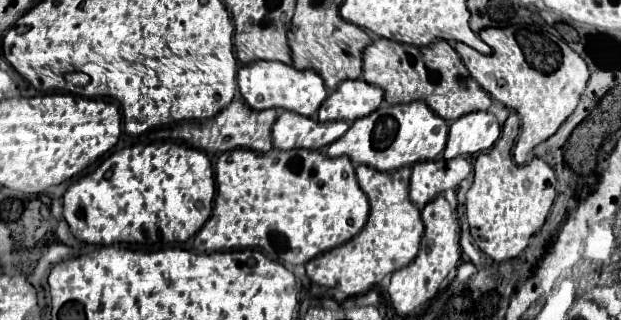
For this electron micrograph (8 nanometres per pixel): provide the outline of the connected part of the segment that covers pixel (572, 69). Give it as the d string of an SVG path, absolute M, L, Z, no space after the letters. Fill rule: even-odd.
M537 25L521 27L521 45L517 43L517 33L513 27L489 27L479 33L479 37L493 47L491 55L481 55L479 51L467 47L465 43L453 43L455 51L461 55L471 77L479 83L483 91L491 95L493 101L515 111L521 117L521 131L515 143L513 159L517 165L529 163L531 151L547 141L563 125L563 121L575 111L581 93L589 81L589 69L581 55L577 55L561 37L555 37ZM533 53L549 57L553 53L553 71L543 73L533 65Z

